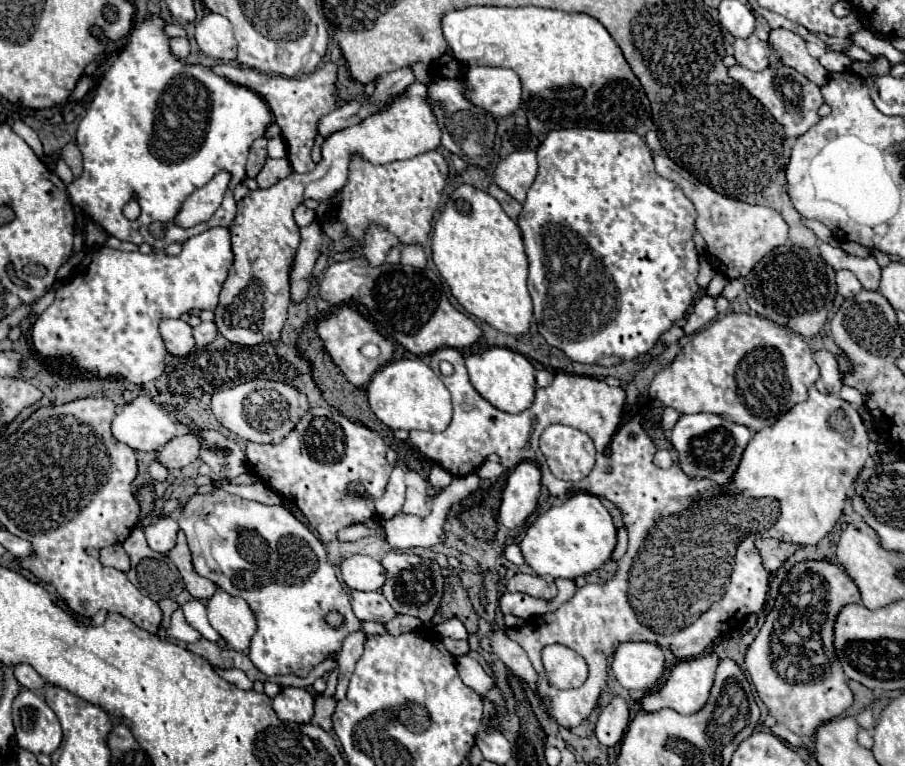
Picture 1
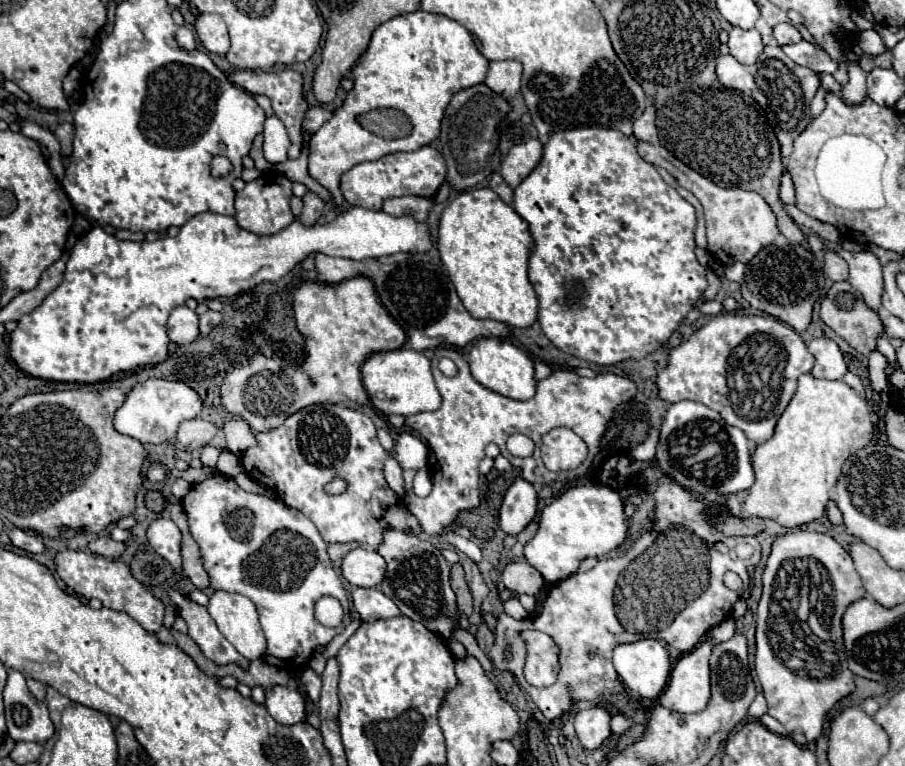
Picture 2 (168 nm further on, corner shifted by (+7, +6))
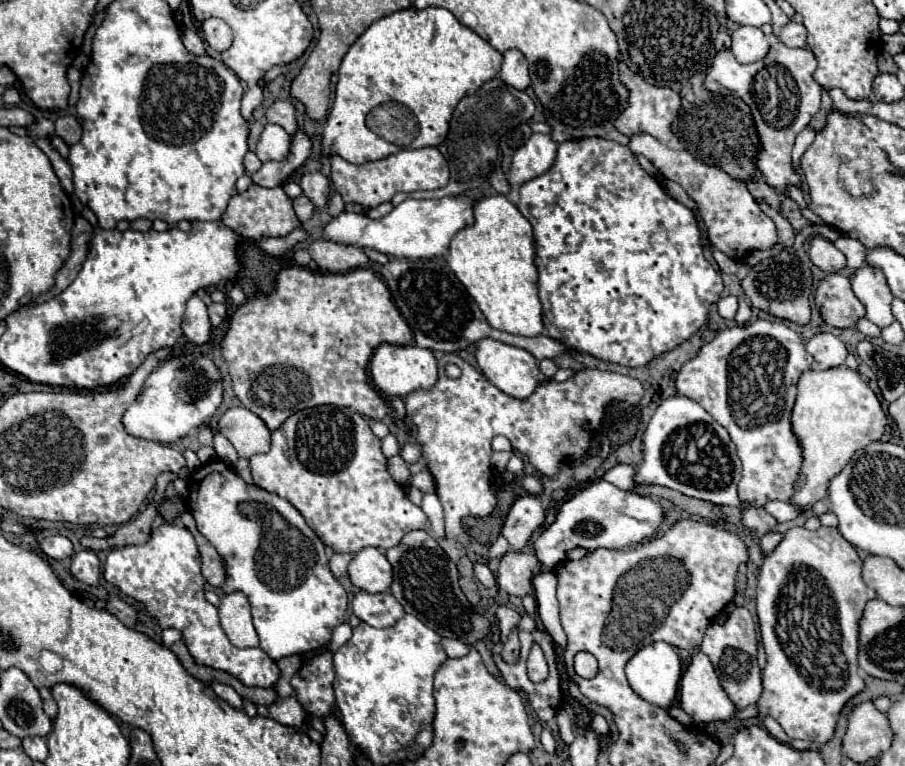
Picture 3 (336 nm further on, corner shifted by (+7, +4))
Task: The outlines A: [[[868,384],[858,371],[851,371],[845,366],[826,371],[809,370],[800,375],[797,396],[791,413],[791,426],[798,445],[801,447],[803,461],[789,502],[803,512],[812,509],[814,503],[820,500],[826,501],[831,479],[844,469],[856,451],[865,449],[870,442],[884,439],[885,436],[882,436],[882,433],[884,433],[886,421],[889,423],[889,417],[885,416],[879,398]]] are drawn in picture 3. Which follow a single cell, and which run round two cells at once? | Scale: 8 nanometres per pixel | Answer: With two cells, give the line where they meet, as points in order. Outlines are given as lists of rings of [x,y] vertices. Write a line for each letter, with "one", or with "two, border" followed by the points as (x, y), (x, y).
A: one

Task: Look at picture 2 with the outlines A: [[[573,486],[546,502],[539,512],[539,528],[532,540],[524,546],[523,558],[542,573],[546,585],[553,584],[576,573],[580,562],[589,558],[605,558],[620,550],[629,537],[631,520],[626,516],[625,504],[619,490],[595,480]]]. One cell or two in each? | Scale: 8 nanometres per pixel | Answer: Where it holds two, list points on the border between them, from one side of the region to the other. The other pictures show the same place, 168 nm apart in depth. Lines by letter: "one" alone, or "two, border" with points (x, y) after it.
A: one

